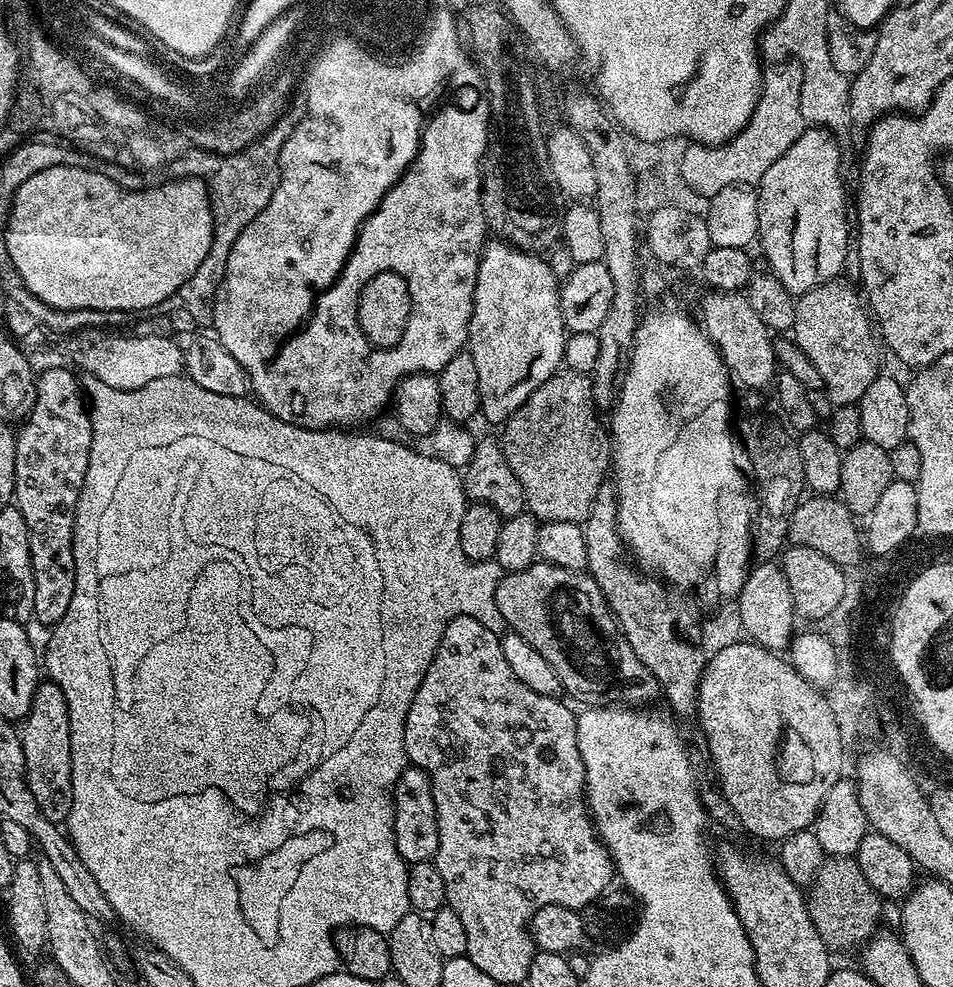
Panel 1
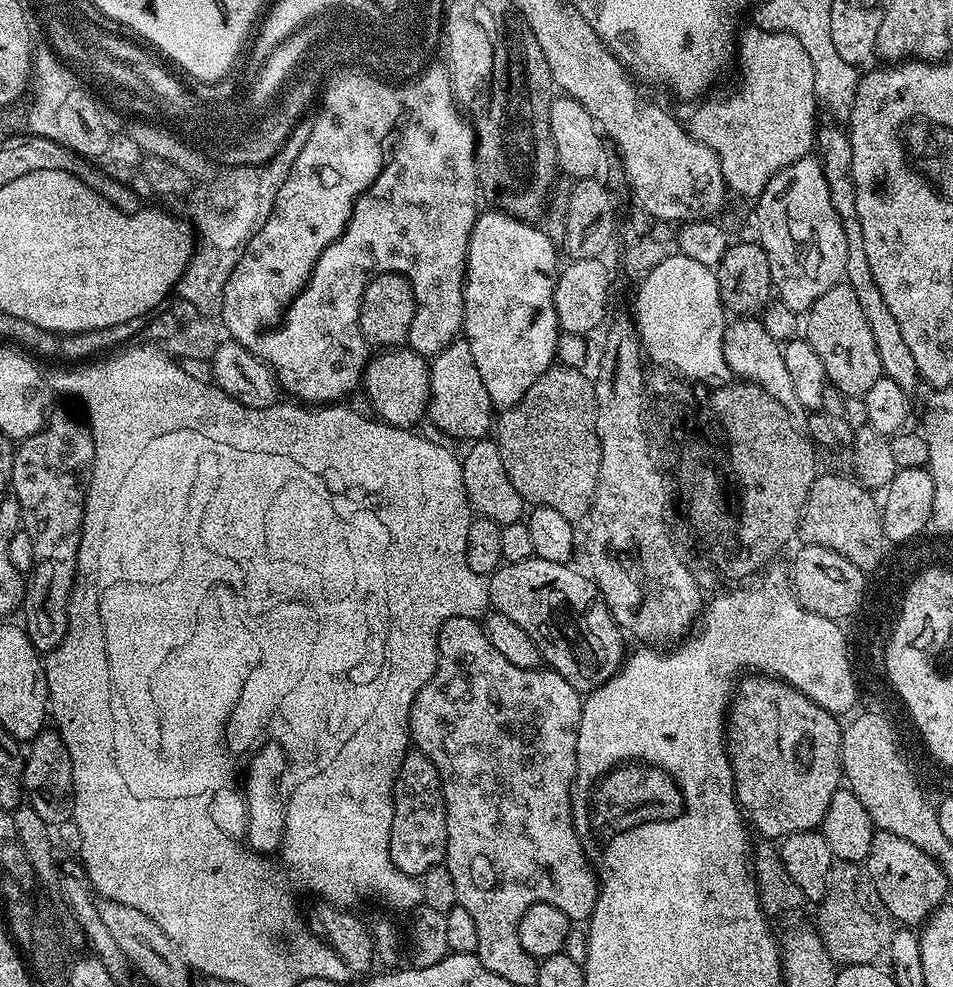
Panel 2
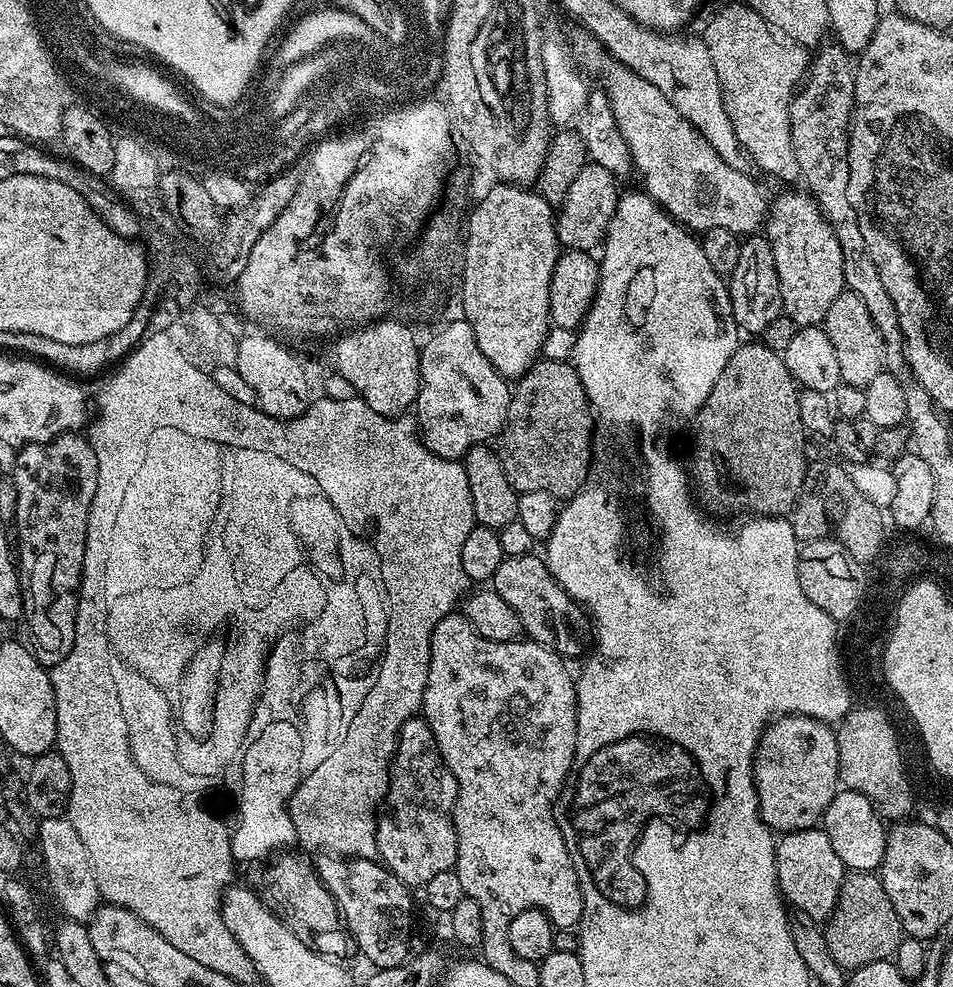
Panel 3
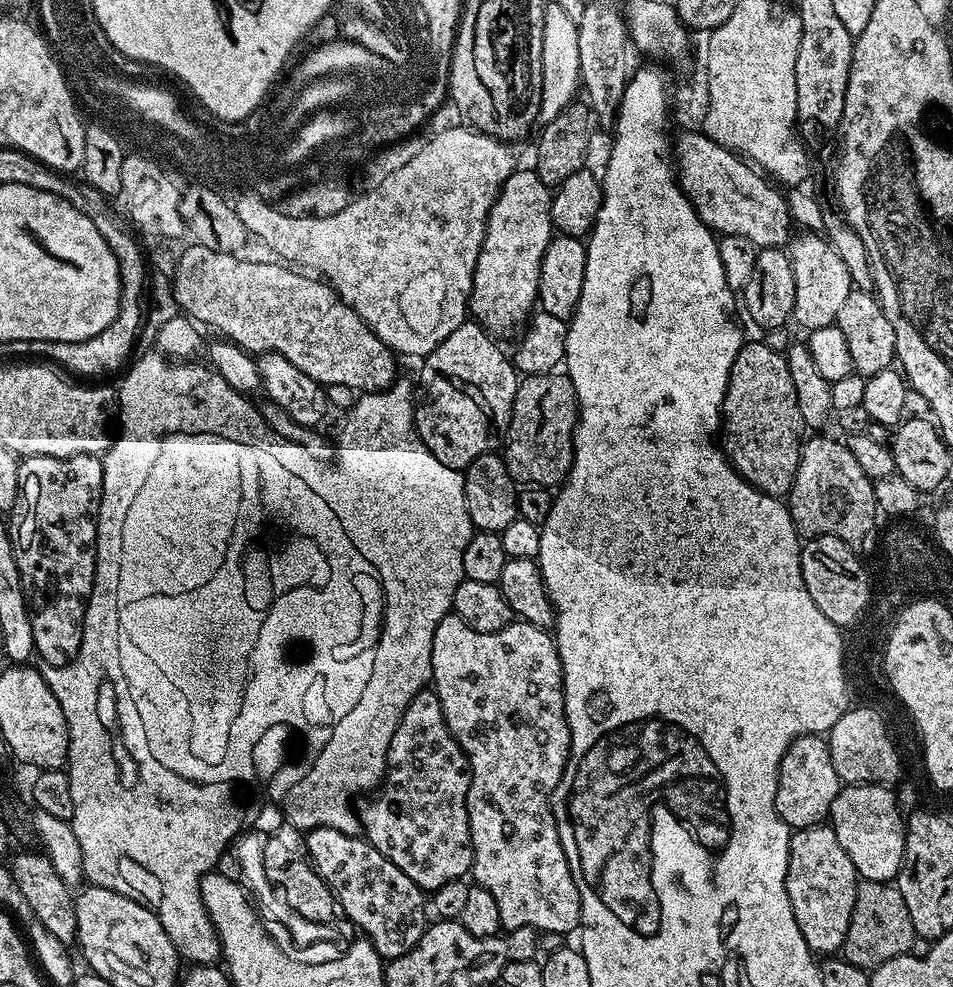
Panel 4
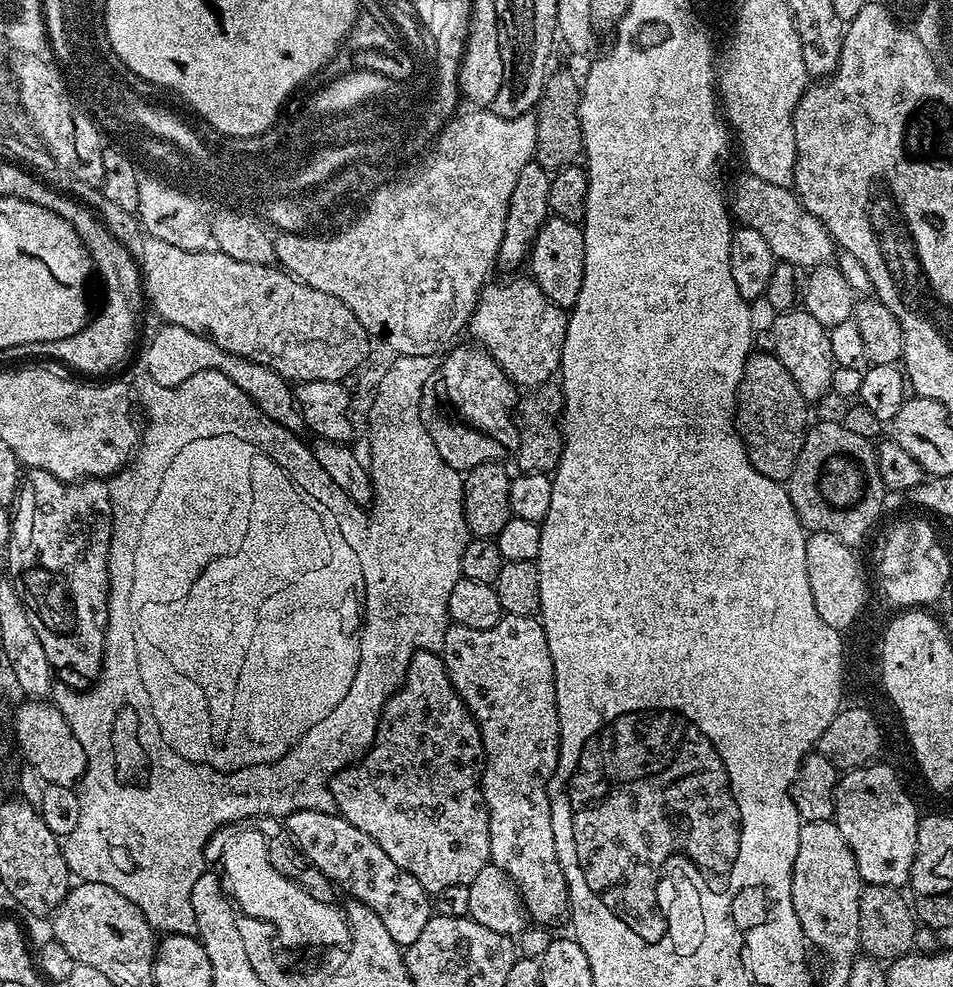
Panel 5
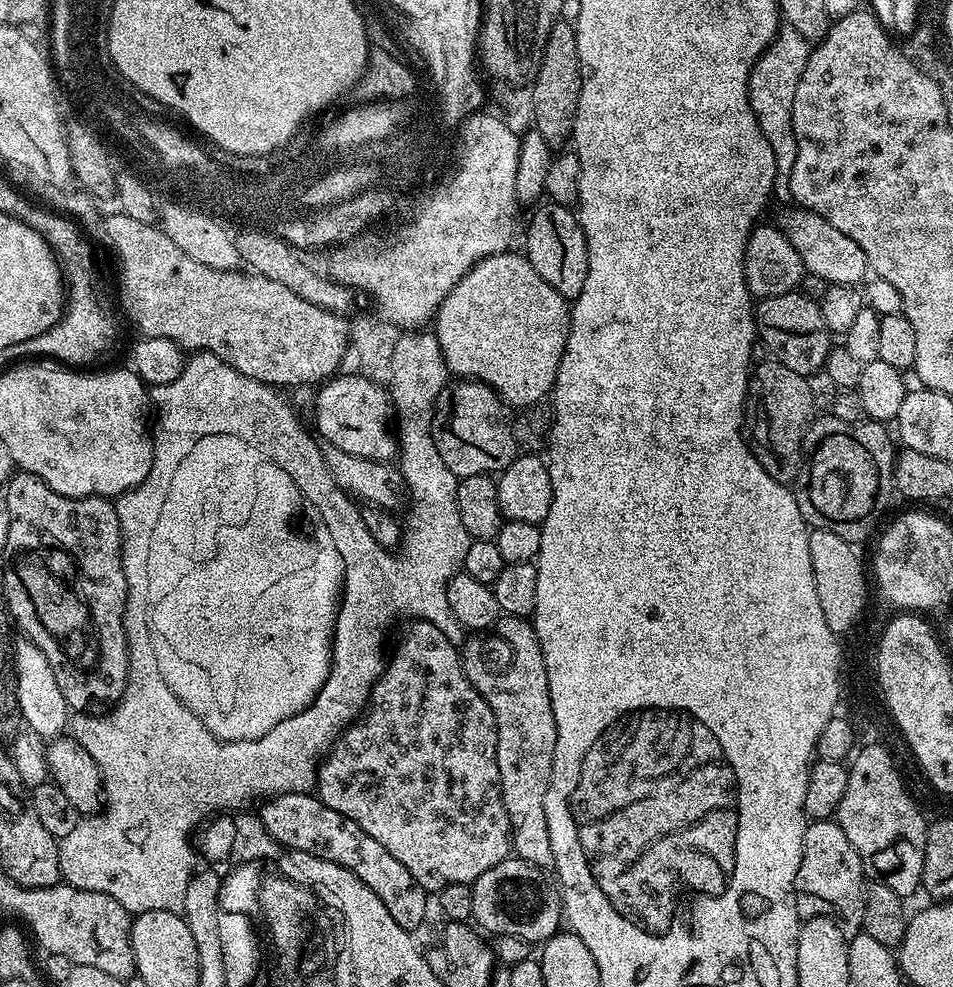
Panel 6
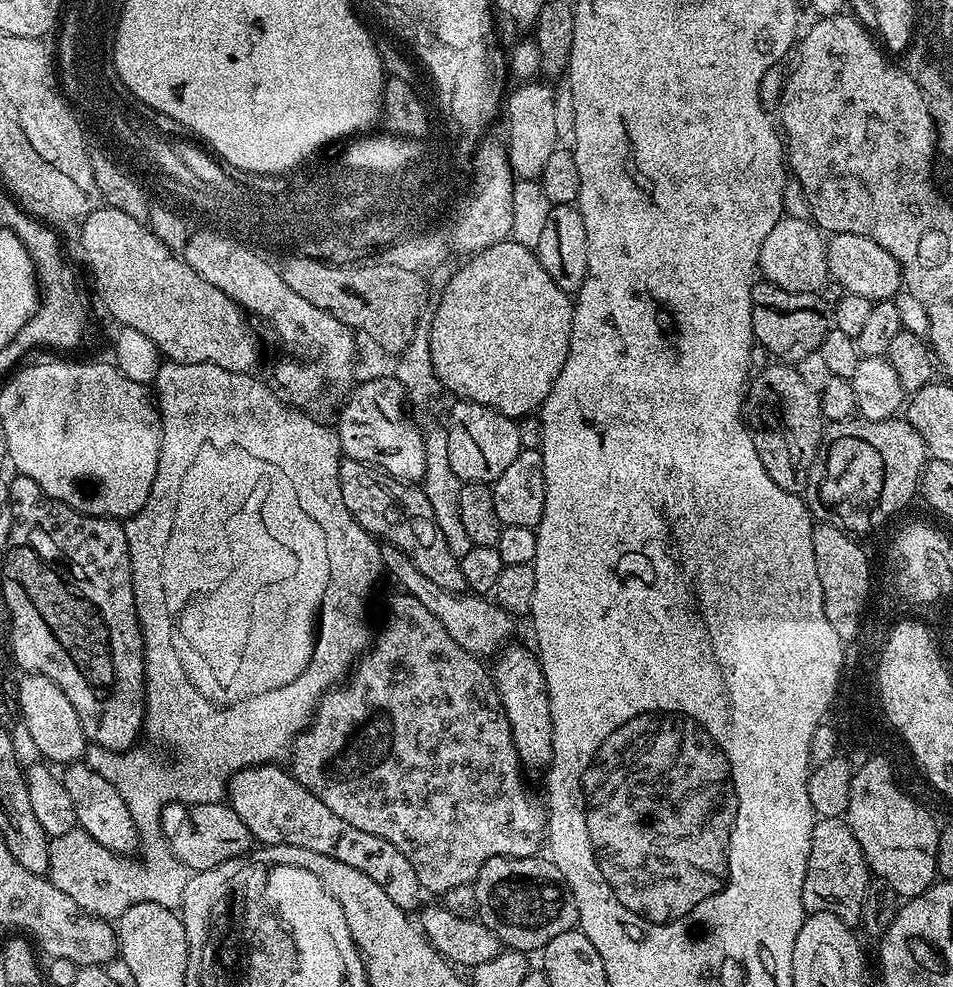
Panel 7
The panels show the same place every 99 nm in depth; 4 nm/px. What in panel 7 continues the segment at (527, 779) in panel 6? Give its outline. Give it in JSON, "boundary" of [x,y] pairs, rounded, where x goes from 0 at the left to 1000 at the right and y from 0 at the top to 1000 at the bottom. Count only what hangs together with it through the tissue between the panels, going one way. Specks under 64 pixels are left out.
{"boundary":[[[536,657],[526,660],[519,666],[520,674],[515,674],[514,684],[516,690],[520,692],[525,710],[531,719],[547,775],[551,779],[571,780],[579,773],[579,724],[573,687],[561,660],[549,661],[546,657]]]}

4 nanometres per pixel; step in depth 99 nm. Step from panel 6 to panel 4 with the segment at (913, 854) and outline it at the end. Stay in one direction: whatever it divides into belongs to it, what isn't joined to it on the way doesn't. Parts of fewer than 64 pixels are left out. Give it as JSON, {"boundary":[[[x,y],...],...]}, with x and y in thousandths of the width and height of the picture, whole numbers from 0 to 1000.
{"boundary":[[[889,796],[882,797],[875,809],[871,837],[875,845],[879,845],[884,861],[892,865],[892,873],[896,873],[902,892],[936,894],[940,891],[942,881],[946,877],[951,834],[946,823],[944,827],[942,812],[944,812],[942,806],[933,800],[892,800]]]}

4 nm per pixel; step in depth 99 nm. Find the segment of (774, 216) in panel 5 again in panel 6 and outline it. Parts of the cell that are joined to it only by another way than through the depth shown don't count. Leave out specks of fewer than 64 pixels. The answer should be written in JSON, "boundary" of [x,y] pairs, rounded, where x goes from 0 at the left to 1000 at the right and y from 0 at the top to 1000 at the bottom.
{"boundary":[[[831,209],[831,212],[816,223],[816,227],[833,253],[837,253],[845,277],[858,279],[870,290],[898,290],[912,279],[911,262],[909,257],[905,257],[905,249],[900,249],[896,241],[888,241],[884,233],[875,233],[875,229],[867,225],[867,221],[838,209]]]}

